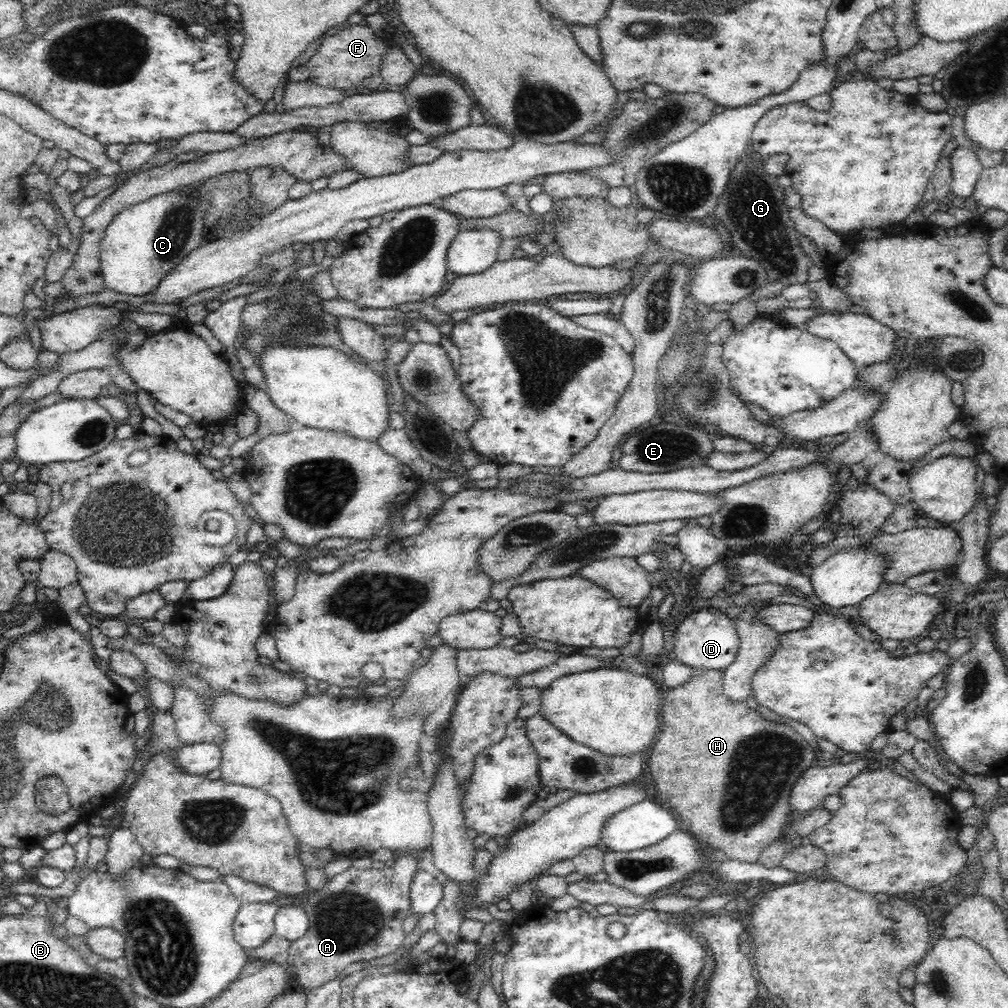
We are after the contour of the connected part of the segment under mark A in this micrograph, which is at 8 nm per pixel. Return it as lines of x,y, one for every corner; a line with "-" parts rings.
402,855
382,870
360,870
350,867
330,878
324,888
310,893
308,902
300,902
309,918
308,930
298,940
290,942
288,950
281,957
284,964
288,965
290,973
296,978
296,982
305,990
312,990
329,980
341,977
344,968
352,962
382,958
404,946
407,935
402,929
402,924
408,915
408,906
410,906
408,890
416,868
416,859
412,855

